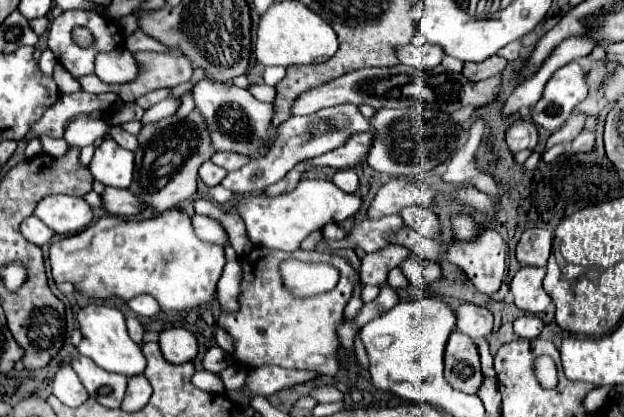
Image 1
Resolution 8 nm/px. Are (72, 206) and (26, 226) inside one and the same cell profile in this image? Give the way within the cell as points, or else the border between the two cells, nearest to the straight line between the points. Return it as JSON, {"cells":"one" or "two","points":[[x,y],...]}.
{"cells":"two","points":[[34,214],[35,217],[38,217],[47,227],[49,227],[49,229],[52,229],[57,234],[57,237]]}

